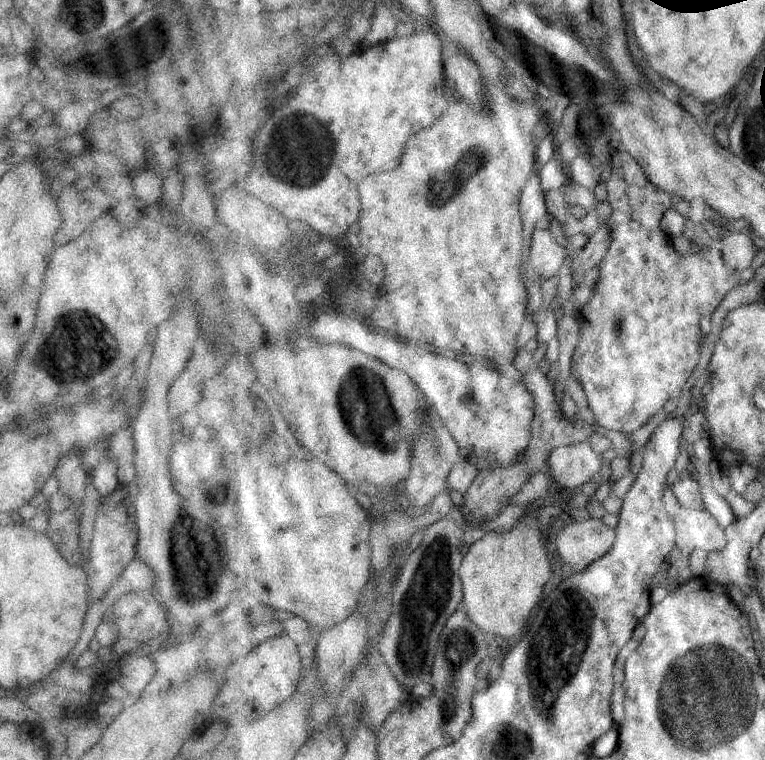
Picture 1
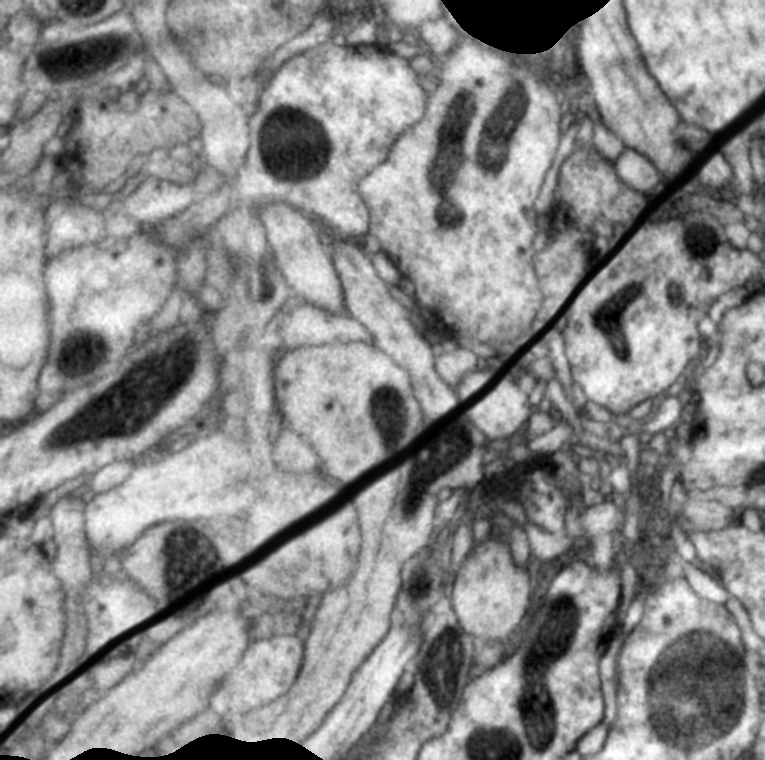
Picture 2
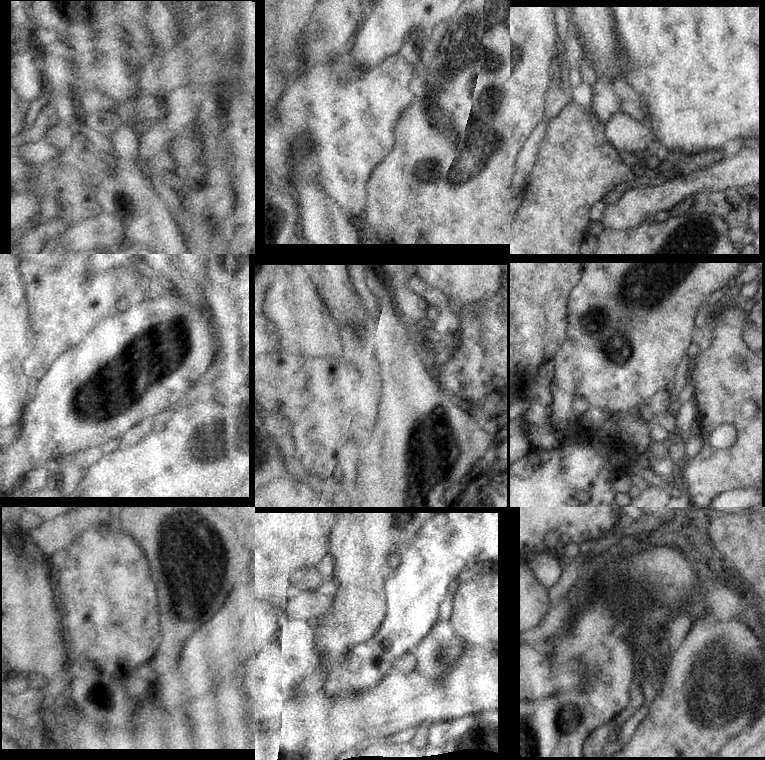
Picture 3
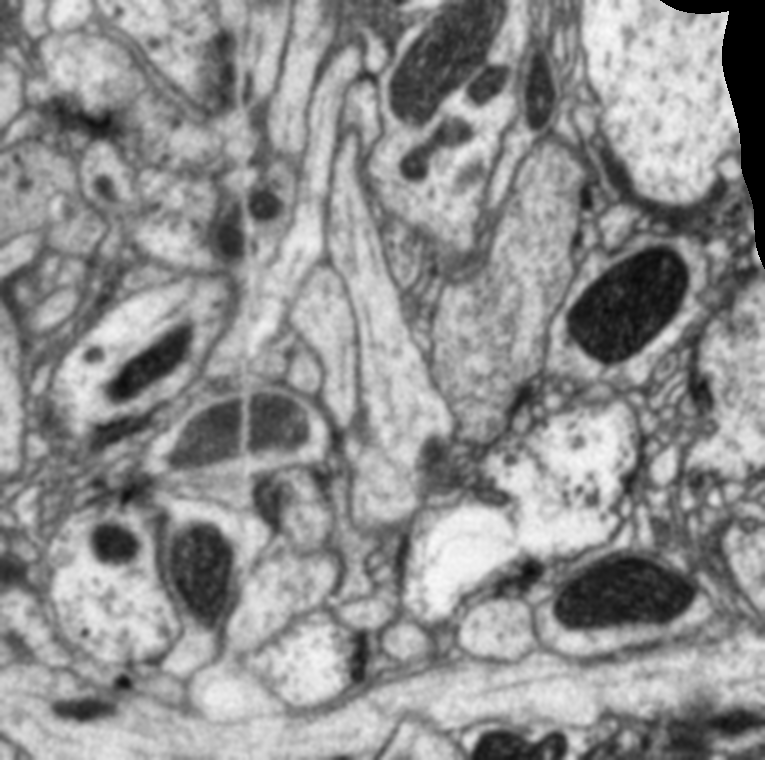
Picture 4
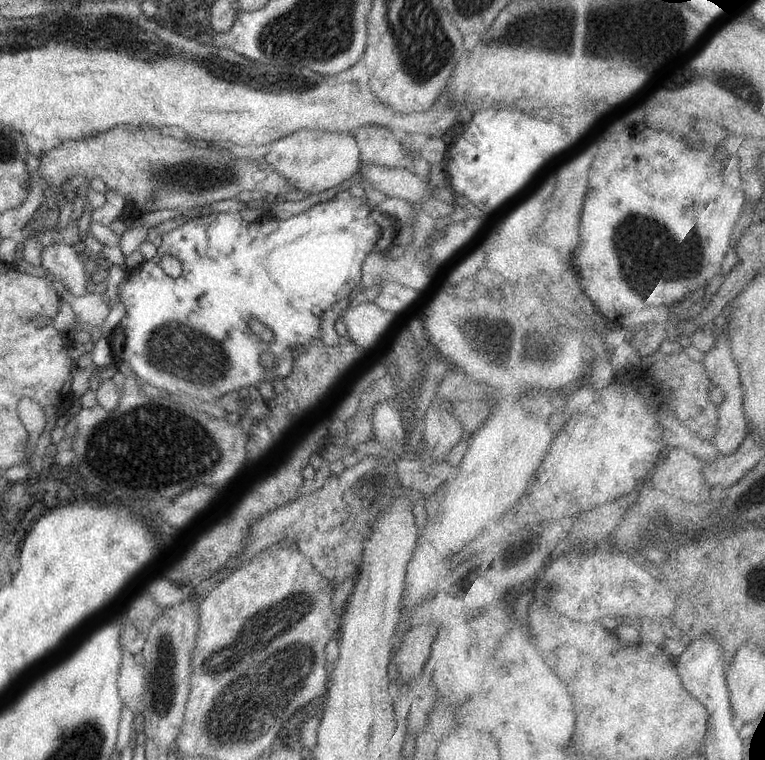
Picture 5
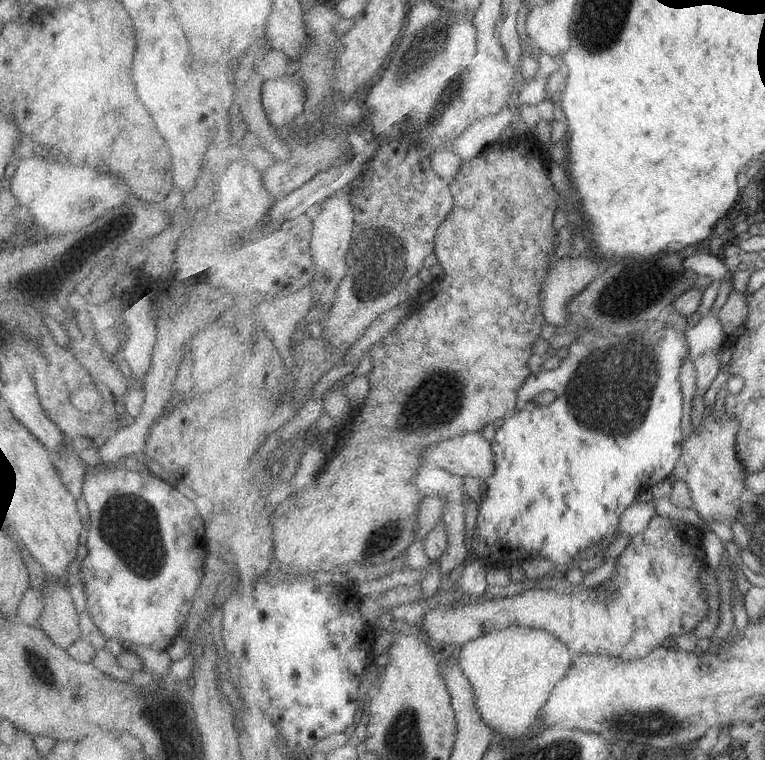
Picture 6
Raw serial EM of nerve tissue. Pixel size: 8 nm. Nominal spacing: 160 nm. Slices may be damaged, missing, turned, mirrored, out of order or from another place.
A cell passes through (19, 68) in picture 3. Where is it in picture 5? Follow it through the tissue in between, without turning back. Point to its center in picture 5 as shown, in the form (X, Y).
(750, 688)

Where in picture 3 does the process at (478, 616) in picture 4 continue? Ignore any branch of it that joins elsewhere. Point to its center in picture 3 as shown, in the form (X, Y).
(489, 610)

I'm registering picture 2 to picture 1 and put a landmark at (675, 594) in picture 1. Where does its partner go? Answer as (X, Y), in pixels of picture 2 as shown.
(665, 585)

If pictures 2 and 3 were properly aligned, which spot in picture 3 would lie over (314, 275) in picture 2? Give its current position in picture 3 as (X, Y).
(291, 300)

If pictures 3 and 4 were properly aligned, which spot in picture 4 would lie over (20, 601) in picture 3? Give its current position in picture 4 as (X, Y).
(17, 598)

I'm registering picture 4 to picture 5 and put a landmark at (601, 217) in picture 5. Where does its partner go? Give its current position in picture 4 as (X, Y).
(167, 569)

